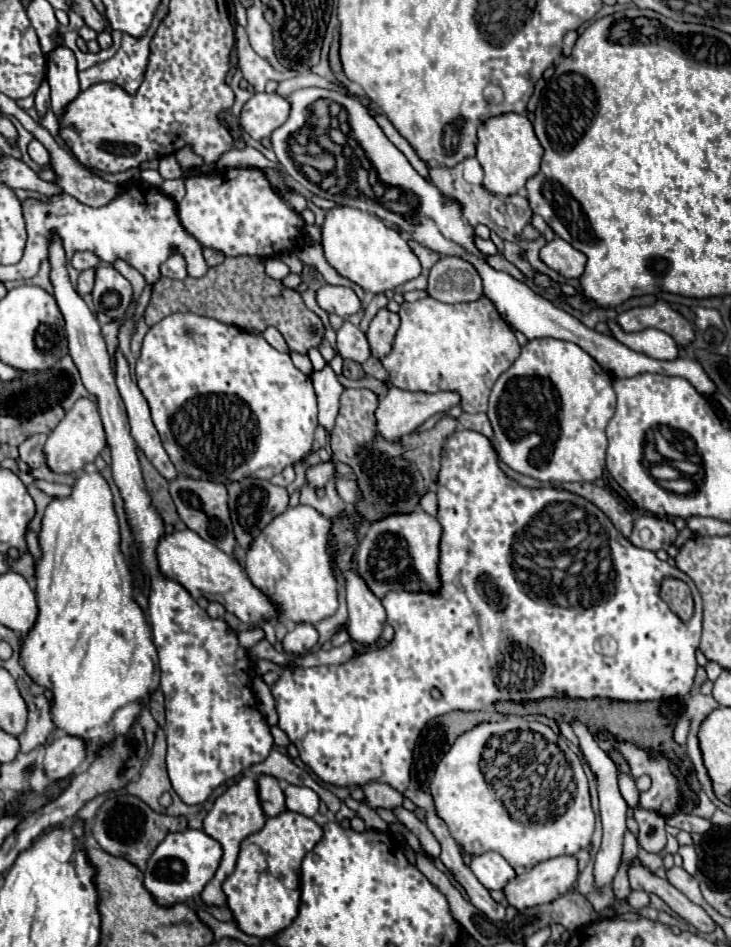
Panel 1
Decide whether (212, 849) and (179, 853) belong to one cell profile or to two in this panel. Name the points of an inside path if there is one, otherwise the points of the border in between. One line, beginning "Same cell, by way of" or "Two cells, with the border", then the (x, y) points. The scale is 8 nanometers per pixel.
Same cell, by way of (200, 856)

